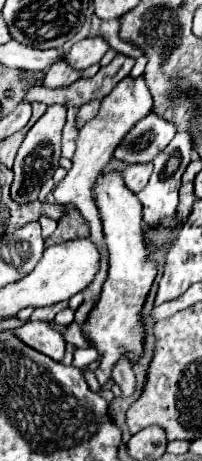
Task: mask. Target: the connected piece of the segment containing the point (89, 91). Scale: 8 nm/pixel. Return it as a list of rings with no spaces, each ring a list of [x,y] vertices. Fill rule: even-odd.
[[[116,55],[92,79],[78,79],[70,87],[62,87],[62,89],[42,87],[40,71],[28,73],[28,77],[32,77],[32,87],[28,89],[28,101],[30,103],[40,101],[44,105],[64,105],[64,107],[82,107],[84,103],[88,103],[92,99],[102,101],[106,97],[106,93],[110,93],[122,77],[128,77],[132,67],[134,67],[134,59]]]

